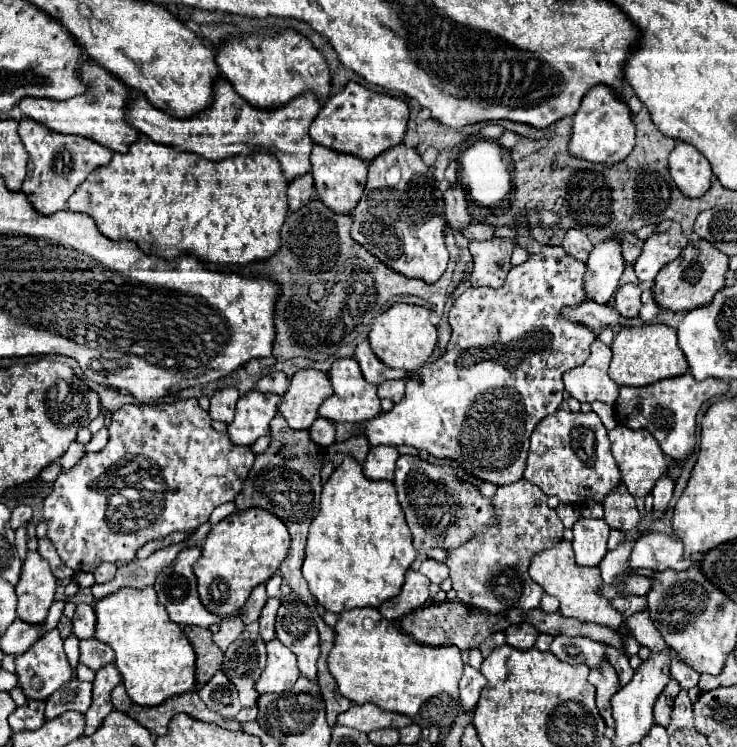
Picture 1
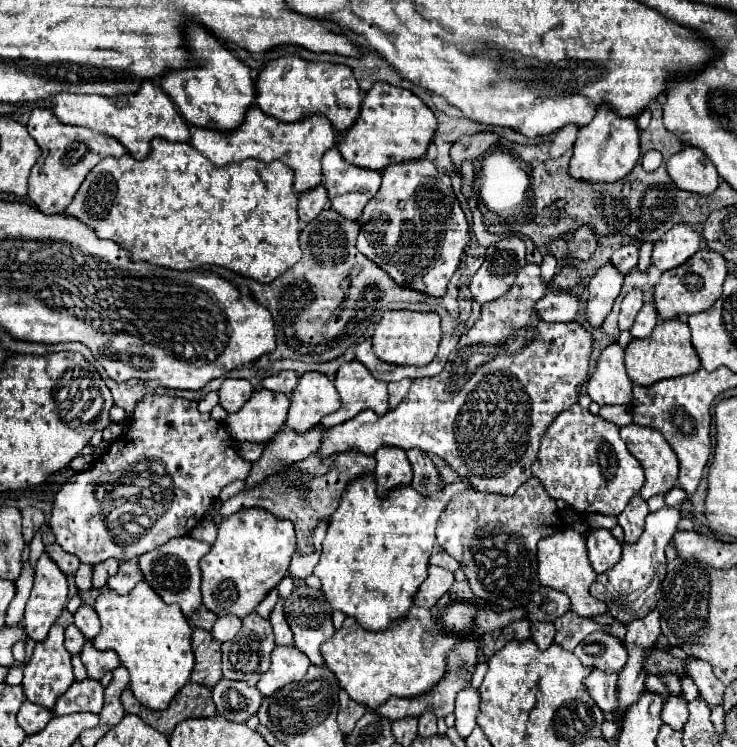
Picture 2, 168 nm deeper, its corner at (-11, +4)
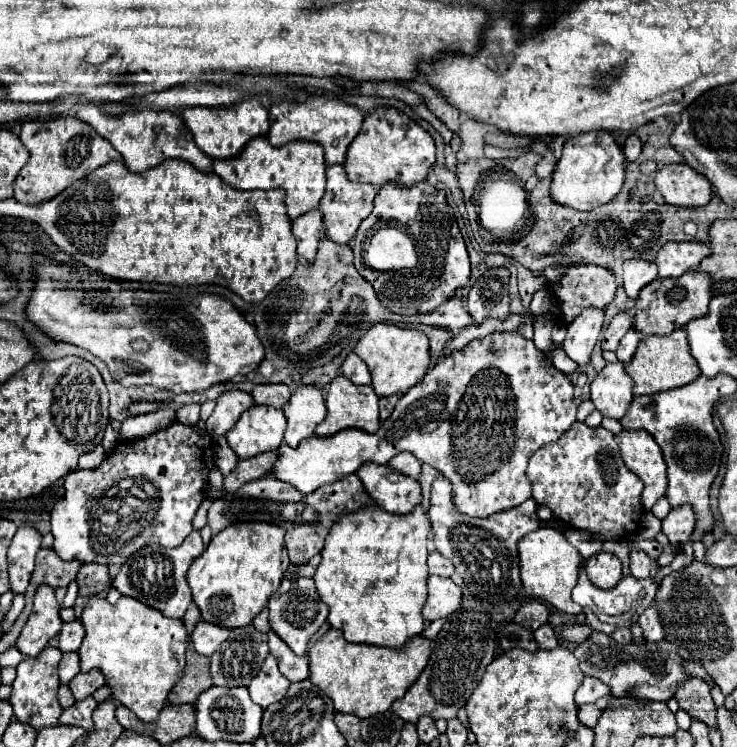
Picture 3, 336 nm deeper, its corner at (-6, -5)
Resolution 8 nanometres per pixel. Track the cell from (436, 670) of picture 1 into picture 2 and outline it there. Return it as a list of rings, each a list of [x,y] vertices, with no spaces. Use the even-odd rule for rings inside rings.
[[[414,606],[406,618],[394,622],[384,632],[368,632],[368,630],[360,628],[360,624],[356,624],[356,620],[346,618],[342,628],[336,630],[334,636],[320,646],[320,654],[324,658],[324,664],[336,674],[340,688],[344,688],[354,702],[376,710],[390,696],[412,698],[412,696],[420,696],[420,694],[428,692],[440,680],[440,676],[444,676],[446,652],[452,648],[452,644],[454,644],[454,638],[450,634],[446,634],[446,630],[440,626],[440,622],[432,620],[430,610]]]

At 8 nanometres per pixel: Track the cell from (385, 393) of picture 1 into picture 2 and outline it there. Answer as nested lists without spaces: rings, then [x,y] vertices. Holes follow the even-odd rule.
[[[404,378],[404,380],[400,380],[400,382],[390,382],[390,384],[388,384],[390,408],[396,408],[396,406],[404,400],[404,396],[406,396],[408,390],[410,390],[410,384],[412,384],[410,378]]]

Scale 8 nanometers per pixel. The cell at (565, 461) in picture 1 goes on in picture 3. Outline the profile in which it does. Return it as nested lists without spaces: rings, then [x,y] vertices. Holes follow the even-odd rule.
[[[575,421],[569,433],[533,453],[527,467],[533,499],[553,511],[553,517],[569,527],[593,533],[597,539],[627,539],[639,529],[643,515],[643,481],[631,473],[619,453],[615,435],[603,427],[587,427]]]

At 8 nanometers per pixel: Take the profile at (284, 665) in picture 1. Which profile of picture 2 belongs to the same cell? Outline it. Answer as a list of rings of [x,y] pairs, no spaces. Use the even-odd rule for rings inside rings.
[[[276,646],[272,652],[272,664],[268,672],[264,672],[258,680],[258,690],[262,696],[270,696],[278,688],[298,682],[304,678],[306,670],[310,666],[310,660],[304,658],[304,654],[296,648],[288,646]]]

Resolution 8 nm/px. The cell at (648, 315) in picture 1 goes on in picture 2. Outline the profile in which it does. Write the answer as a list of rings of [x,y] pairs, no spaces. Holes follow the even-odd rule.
[[[646,302],[642,306],[642,310],[638,312],[632,328],[630,328],[630,334],[632,338],[648,338],[652,328],[656,326],[658,322],[658,316],[656,316],[656,310],[654,310],[654,304],[652,302]]]

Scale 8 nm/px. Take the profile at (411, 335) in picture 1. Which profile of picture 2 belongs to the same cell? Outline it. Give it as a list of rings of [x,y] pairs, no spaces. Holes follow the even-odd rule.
[[[390,310],[390,312],[384,312],[382,320],[378,322],[374,336],[372,336],[372,346],[374,346],[374,354],[382,362],[396,364],[396,366],[426,366],[434,360],[440,338],[442,338],[442,330],[440,330],[438,314]]]

